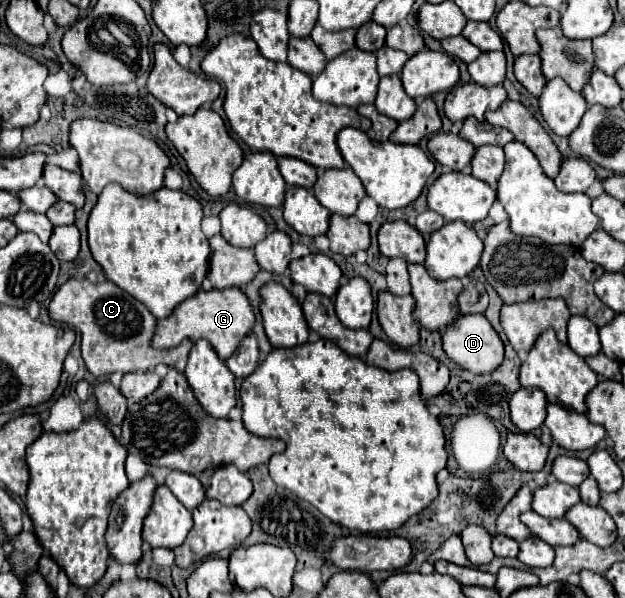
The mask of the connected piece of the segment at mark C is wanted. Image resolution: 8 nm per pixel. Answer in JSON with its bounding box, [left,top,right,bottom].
[48,278,192,376]

